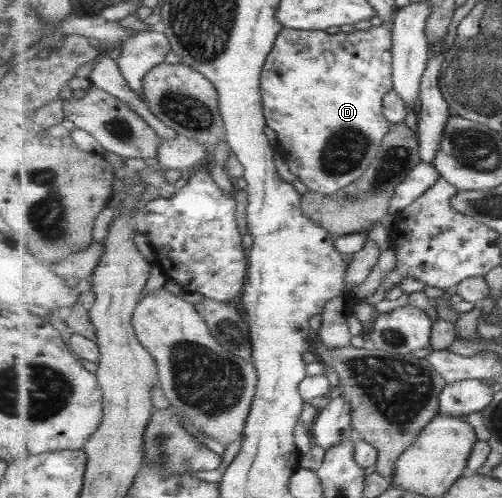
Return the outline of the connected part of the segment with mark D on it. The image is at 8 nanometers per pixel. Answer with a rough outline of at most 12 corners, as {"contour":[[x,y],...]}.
{"contour":[[284,28],[261,77],[283,161],[351,186],[394,130],[393,31]]}

